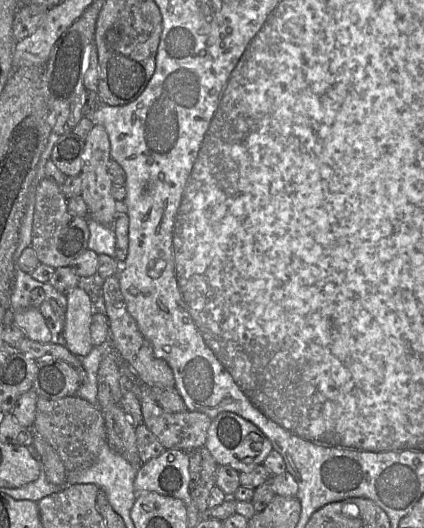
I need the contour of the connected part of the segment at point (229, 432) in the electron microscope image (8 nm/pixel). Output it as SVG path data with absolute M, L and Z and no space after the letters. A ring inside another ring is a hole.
M221 412L211 422L205 447L217 464L231 466L239 472L263 464L273 450L270 440L252 422L233 412Z

